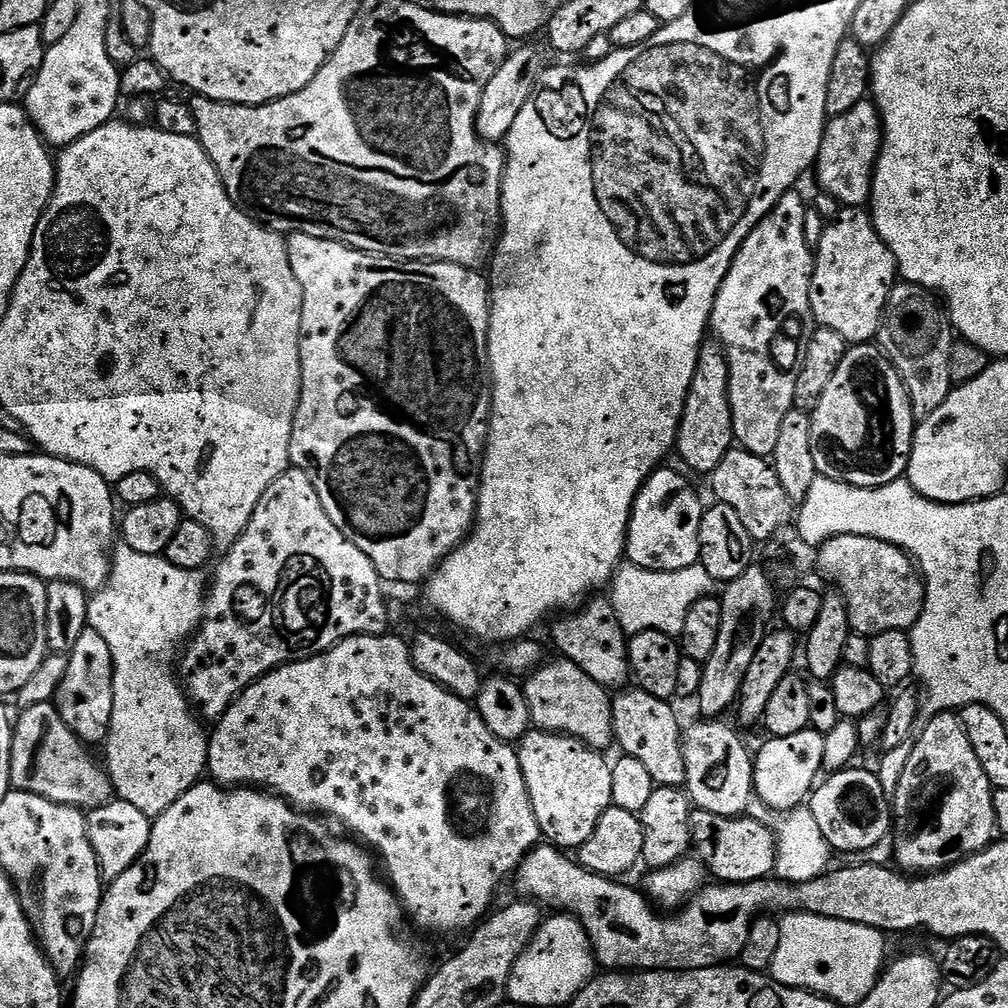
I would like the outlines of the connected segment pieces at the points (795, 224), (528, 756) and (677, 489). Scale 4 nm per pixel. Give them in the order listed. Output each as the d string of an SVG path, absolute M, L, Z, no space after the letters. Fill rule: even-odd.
M793 190L773 206L750 230L738 254L732 259L730 270L722 282L712 307L710 332L724 349L730 366L730 410L734 418L735 443L750 454L770 458L778 446L782 418L794 408L794 382L806 358L806 346L814 331L810 286L812 285L813 249L806 242L806 214L809 205Z
M530 730L518 741L522 778L534 806L534 818L538 818L540 835L553 848L578 850L594 834L598 818L607 808L613 807L612 764L604 761L599 751L587 748L573 736L561 736L559 732Z
M661 466L642 486L628 523L627 563L655 572L686 570L699 565L700 527L706 508L700 505L700 496L690 481L688 476L674 474L674 470Z

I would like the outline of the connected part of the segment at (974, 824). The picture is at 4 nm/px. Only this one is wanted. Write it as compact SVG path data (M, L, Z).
M949 710L930 718L926 730L918 733L907 752L908 761L896 780L896 793L893 791L890 796L894 821L890 845L892 856L896 859L895 867L905 874L942 872L993 843L998 836L992 801L994 789L990 778L986 778L986 770L978 754L974 754L974 746L970 746L970 738L966 738L959 715Z

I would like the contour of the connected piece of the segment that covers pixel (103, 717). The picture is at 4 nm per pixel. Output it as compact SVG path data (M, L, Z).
M86 627L74 642L74 650L67 653L66 678L55 698L56 709L60 711L62 722L85 746L103 745L110 730L110 718L114 710L114 686L112 685L112 659L110 646L98 634L98 630Z

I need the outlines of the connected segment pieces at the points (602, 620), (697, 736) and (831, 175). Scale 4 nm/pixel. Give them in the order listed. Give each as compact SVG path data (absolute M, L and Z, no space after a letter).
M600 598L589 599L579 610L557 619L560 621L552 628L552 640L560 651L559 655L581 668L586 674L590 674L594 682L609 690L620 690L627 685L624 683L629 683L630 680L629 637L624 631L622 622L618 622L618 614L614 610L611 599L596 599Z
M704 718L701 724L683 729L680 745L686 762L686 791L691 803L699 811L719 816L745 815L747 803L754 794L752 786L753 753L749 751L745 737L740 737L728 724L719 719Z
M871 99L858 102L846 114L831 117L824 126L822 146L814 165L819 191L830 194L843 207L863 209L872 199L872 171L883 142L884 123Z

